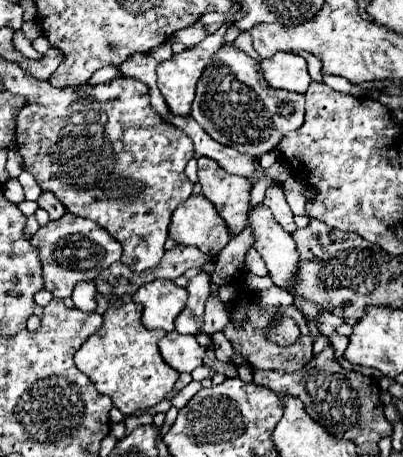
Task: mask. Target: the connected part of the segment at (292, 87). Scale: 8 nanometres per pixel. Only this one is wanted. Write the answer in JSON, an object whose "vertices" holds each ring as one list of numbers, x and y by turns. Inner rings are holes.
{"vertices":[[276,53,262,61,262,71,266,83,274,89,284,89,292,93,306,93,310,85,310,75,306,61,294,53]]}

